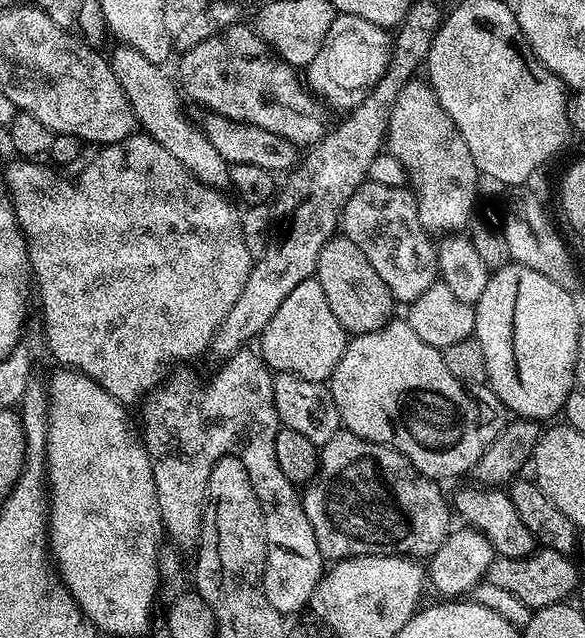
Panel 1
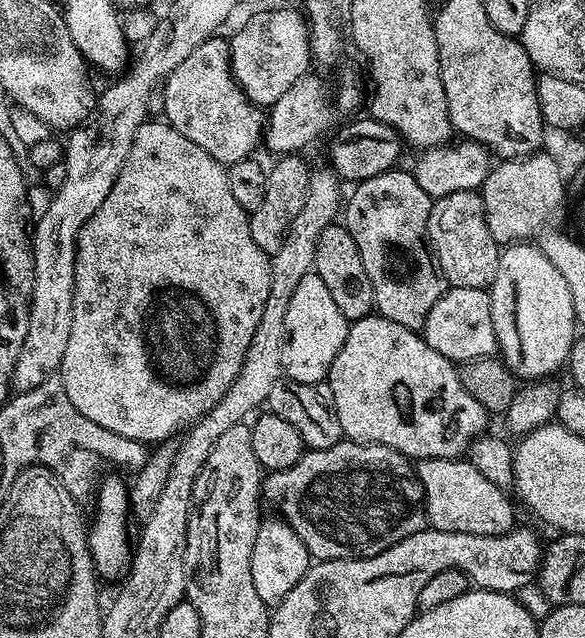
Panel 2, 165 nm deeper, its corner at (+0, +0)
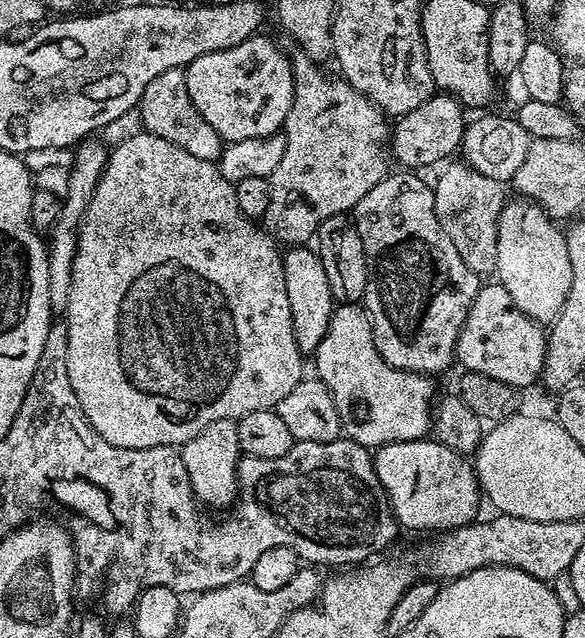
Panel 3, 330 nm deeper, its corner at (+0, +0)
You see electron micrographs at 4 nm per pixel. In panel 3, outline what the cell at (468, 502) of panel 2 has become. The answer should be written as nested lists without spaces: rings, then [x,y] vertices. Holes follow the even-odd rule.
[[[435,438],[399,440],[382,444],[374,452],[378,482],[392,503],[392,512],[401,529],[424,534],[443,534],[477,519],[482,493],[475,467],[455,448],[447,448]]]

